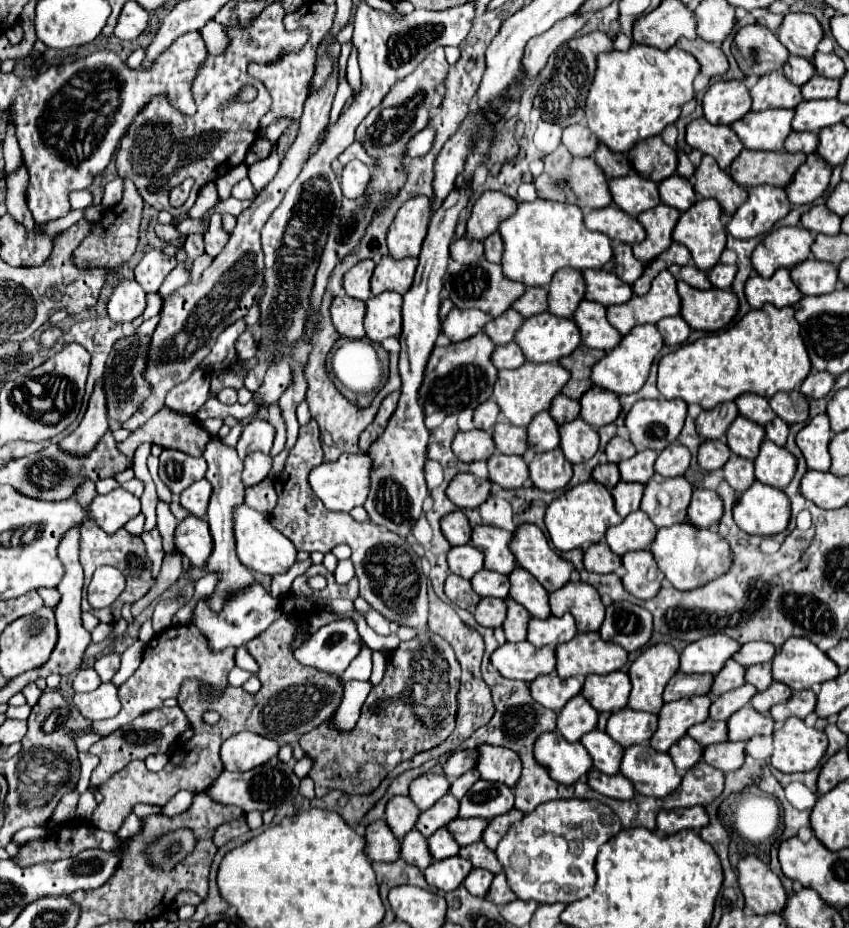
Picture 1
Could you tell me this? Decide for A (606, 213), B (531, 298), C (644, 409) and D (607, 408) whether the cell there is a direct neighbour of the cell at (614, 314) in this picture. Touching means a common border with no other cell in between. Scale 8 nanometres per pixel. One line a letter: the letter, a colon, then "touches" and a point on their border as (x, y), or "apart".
A: apart
B: apart
C: apart
D: apart

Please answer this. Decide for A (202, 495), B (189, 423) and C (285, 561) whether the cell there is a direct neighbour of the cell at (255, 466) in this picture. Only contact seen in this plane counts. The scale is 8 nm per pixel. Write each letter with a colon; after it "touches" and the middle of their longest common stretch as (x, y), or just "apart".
A: apart
B: apart
C: apart

